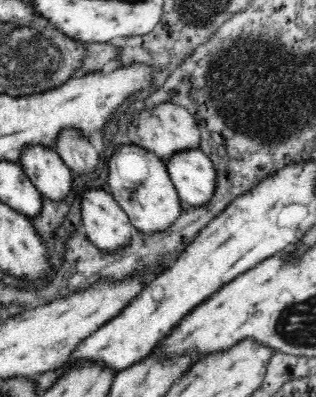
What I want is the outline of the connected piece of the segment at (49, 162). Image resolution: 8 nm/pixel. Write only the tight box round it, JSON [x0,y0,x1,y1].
[17,145,74,200]

